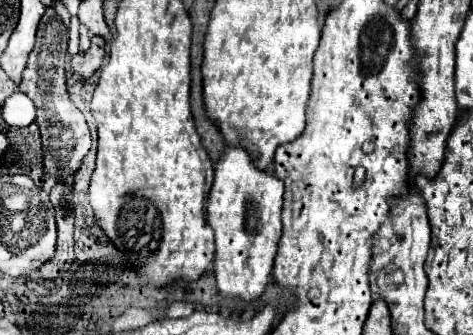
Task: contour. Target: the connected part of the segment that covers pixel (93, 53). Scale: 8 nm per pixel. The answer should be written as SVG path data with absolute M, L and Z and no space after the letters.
M92 37L92 47L88 53L78 53L76 57L70 59L70 67L72 67L72 73L80 73L82 77L90 77L96 69L100 69L102 65L102 59L106 55L104 51L104 45L106 45L106 39L104 37Z

